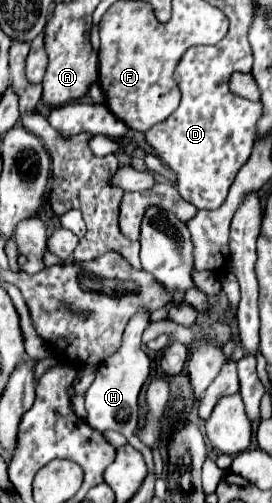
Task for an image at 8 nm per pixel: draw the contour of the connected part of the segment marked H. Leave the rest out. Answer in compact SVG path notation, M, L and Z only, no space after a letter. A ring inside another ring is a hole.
M137 312L123 334L123 342L119 352L115 356L109 356L97 372L95 382L85 394L85 408L87 408L87 424L91 424L95 430L105 432L105 430L117 430L123 436L131 438L135 428L139 426L139 390L145 384L149 370L151 370L151 360L149 356L141 350L141 334L149 324L149 314L147 312Z

